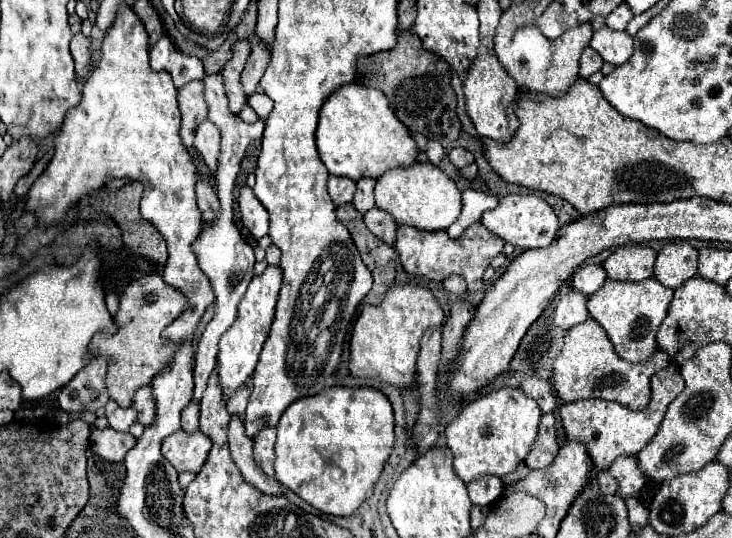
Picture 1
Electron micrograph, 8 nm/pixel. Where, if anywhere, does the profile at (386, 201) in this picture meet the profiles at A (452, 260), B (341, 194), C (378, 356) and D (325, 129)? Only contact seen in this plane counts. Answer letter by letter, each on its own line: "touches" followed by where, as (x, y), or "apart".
A: touches (419, 229)
B: apart
C: apart
D: touches (396, 168)

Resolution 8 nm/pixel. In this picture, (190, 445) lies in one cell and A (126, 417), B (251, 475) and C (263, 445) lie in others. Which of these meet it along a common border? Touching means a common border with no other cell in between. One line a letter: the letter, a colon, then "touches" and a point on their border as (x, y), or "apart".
A: apart
B: apart
C: apart

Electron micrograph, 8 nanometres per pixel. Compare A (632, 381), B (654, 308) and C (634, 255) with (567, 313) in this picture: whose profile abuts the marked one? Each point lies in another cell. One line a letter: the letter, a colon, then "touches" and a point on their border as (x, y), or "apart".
A: touches (578, 324)
B: touches (587, 308)
C: apart

